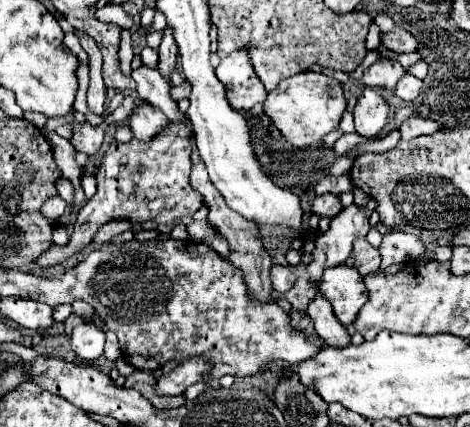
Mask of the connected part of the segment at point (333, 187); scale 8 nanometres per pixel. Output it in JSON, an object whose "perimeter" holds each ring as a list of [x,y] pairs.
{"perimeter":[[[340,175],[340,177],[322,177],[316,187],[314,187],[314,193],[316,195],[326,195],[326,193],[342,193],[342,191],[352,191],[354,185],[350,181],[348,175]]]}

